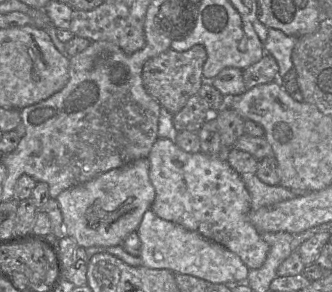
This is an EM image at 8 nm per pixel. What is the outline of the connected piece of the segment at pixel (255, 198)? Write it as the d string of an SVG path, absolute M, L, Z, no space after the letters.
M242 174L242 179L250 195L251 210L257 210L282 201L290 200L313 191L290 190L281 185L267 185L256 174Z

